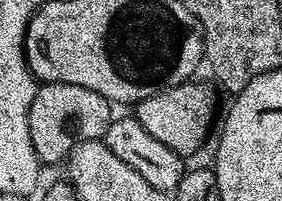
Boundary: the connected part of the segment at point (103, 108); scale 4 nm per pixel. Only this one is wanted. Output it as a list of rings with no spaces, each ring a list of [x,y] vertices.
[[[42,83],[36,97],[32,97],[32,109],[28,109],[28,133],[39,164],[58,163],[61,159],[63,162],[79,143],[101,140],[112,118],[110,110],[110,100],[96,93],[96,89],[67,83]]]

